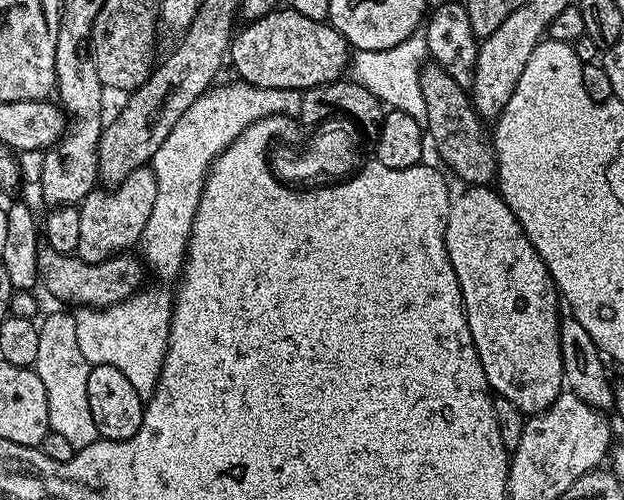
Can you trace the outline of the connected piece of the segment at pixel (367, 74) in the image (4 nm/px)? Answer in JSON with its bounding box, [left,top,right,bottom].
[350,34,429,121]

